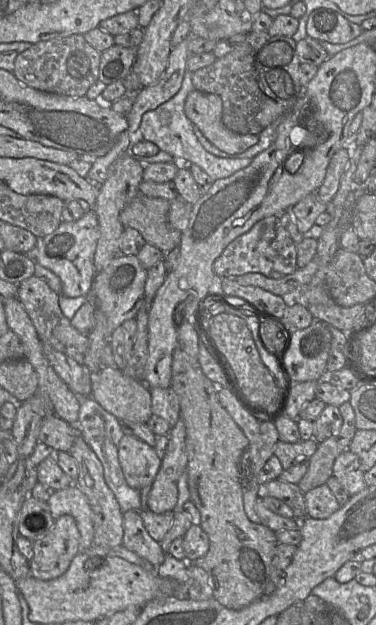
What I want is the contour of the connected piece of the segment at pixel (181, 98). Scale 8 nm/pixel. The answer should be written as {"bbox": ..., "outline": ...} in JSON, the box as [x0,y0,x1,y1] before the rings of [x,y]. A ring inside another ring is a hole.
{"bbox":[138,70,252,181],"outline":[[[186,70],[182,86],[178,93],[171,99],[161,104],[154,110],[149,110],[143,114],[138,138],[142,138],[146,141],[153,142],[162,151],[169,153],[175,160],[182,164],[195,164],[204,170],[210,178],[215,181],[218,179],[226,178],[247,167],[252,159],[248,158],[221,158],[207,152],[193,131],[194,124],[187,118],[184,112],[185,100],[193,89],[192,73],[190,70]],[[163,111],[170,112],[170,119],[168,121],[161,119],[161,113]]]}

